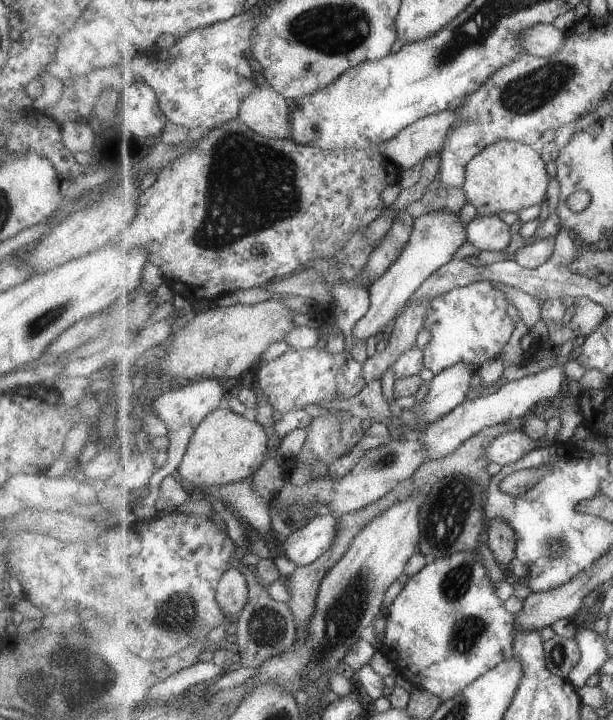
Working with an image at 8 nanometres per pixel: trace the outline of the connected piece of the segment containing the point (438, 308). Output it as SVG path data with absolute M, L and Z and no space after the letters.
M479 280L465 287L457 287L436 296L429 306L424 327L431 333L431 340L423 348L425 367L435 375L455 364L467 362L481 368L483 362L503 352L505 344L515 332L515 322L507 314L511 300L496 288L493 280Z

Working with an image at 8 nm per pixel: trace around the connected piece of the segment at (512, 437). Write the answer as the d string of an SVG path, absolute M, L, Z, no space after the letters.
M515 431L497 436L487 448L487 460L495 462L502 467L509 466L525 458L529 452L539 448L537 441L533 440L523 431Z

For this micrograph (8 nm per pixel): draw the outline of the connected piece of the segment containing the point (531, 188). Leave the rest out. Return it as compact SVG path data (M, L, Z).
M501 140L485 148L479 156L475 156L465 170L467 174L463 188L464 196L480 214L516 213L529 206L540 205L547 198L547 188L551 180L547 163L543 162L541 154L528 144Z

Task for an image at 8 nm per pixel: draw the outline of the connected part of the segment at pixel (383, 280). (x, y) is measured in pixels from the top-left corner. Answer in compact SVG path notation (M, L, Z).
M442 209L423 214L415 219L415 226L409 244L403 250L401 258L395 262L385 276L381 276L370 288L371 302L367 314L355 323L353 329L354 347L352 353L360 363L365 363L372 355L373 338L383 334L383 330L395 322L405 302L417 292L417 289L441 266L453 260L455 252L468 241L467 225L459 219L459 211Z

